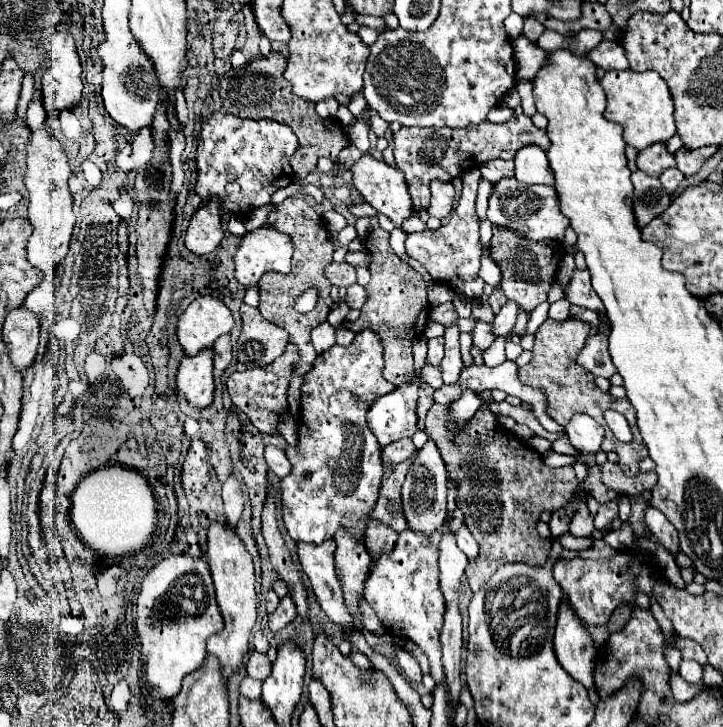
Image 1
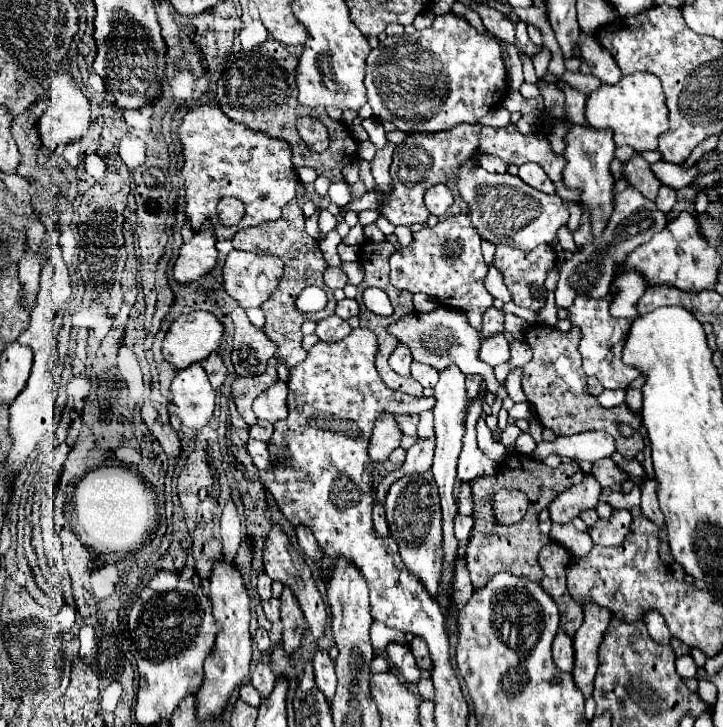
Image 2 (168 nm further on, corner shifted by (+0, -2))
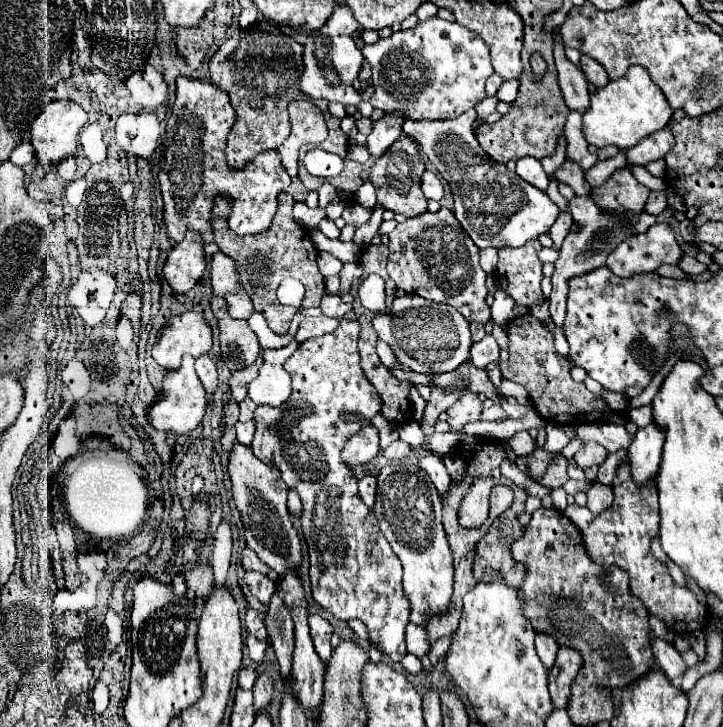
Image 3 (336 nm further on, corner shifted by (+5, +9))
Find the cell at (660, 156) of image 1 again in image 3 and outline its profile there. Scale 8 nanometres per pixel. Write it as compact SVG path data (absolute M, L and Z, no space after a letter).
M620 168L610 176L608 182L594 188L590 198L594 198L598 206L610 212L632 210L634 214L638 214L642 212L648 194L650 190L644 184L640 184L628 168Z

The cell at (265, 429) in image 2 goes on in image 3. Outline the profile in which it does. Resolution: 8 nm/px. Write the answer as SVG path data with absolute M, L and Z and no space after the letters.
M246 398L244 402L240 402L240 420L242 422L254 420L254 410L256 410L256 404L250 398Z

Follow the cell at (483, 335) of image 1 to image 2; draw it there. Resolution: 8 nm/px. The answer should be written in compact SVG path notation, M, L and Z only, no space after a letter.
M451 215L439 221L435 227L423 227L413 233L413 241L407 247L397 249L391 259L391 285L409 291L425 293L439 305L459 309L467 315L471 327L479 329L483 313L493 305L493 295L485 289L487 265L481 255L481 239L471 231L471 219L467 215Z

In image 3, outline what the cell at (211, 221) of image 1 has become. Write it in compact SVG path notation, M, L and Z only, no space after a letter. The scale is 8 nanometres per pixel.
M188 238L170 250L162 272L172 290L184 294L198 284L198 280L204 274L204 268L206 268L206 256L202 240Z

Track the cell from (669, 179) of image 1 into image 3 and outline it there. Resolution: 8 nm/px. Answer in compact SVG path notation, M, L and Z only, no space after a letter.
M658 190L658 192L650 192L650 198L648 198L644 210L656 216L656 214L660 214L666 206L668 206L668 204L666 204L666 192Z

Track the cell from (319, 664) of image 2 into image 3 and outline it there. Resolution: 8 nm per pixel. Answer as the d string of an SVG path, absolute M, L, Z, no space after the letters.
M310 614L308 622L310 622L310 636L312 636L312 642L314 642L314 648L316 648L318 656L322 658L322 662L328 664L330 656L332 656L332 646L330 646L332 626L328 624L328 620L324 620L318 614Z

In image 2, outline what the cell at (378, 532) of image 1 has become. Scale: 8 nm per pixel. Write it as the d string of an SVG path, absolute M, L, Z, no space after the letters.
M377 499L373 501L373 525L381 537L387 537L387 521L383 515L383 503Z

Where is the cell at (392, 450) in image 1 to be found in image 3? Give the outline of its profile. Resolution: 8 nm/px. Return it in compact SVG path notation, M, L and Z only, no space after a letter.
M396 440L396 442L392 442L388 448L382 450L382 454L384 454L388 460L402 460L408 452L410 452L410 446L408 446L406 442L402 442L402 440Z

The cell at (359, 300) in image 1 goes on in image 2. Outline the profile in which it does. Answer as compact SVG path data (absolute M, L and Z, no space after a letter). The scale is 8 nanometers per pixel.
M343 299L337 303L337 309L335 309L335 315L339 315L341 319L349 319L353 315L359 315L359 305L355 299Z

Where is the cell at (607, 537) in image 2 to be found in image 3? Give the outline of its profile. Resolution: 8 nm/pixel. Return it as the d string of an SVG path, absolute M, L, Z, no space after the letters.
M600 482L594 484L594 488L588 490L588 504L586 508L590 508L590 512L594 516L600 516L604 510L612 508L614 504L614 492L610 486L604 486Z

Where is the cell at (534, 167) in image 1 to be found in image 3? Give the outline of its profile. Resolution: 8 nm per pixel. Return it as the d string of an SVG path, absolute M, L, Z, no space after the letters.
M522 156L518 162L516 162L516 174L522 178L522 180L526 180L526 182L530 182L532 186L536 186L536 188L540 188L540 190L546 190L548 188L548 184L550 184L550 178L548 178L548 174L544 172L544 168L542 168L542 164L540 164L540 160L538 158L530 158L530 156Z

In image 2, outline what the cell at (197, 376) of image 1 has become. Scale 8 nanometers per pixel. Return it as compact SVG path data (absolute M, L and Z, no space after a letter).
M193 363L175 375L171 383L171 401L175 405L173 417L179 419L181 425L201 429L209 423L215 407L215 391L201 365Z

